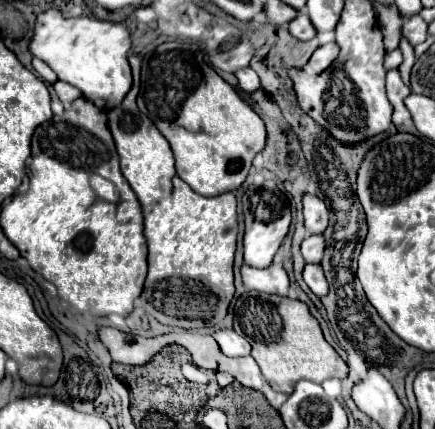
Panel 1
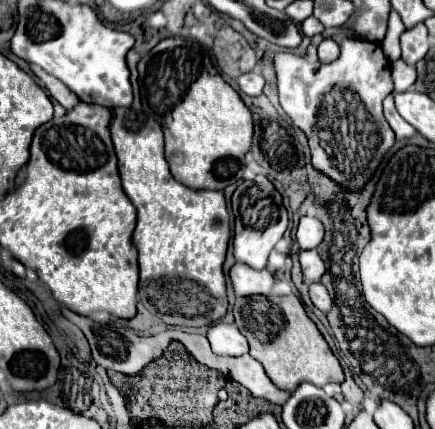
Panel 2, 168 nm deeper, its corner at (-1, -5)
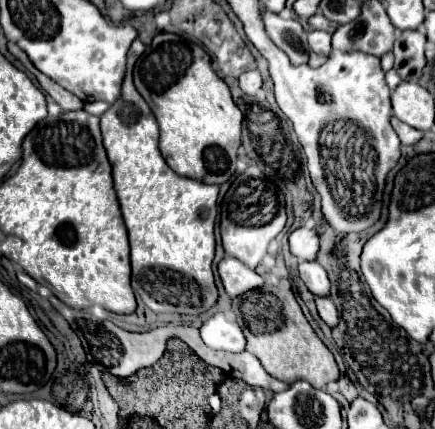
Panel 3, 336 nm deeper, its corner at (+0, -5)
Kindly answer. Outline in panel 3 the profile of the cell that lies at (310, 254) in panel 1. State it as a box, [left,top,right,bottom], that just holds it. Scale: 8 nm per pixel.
[300,261,330,297]

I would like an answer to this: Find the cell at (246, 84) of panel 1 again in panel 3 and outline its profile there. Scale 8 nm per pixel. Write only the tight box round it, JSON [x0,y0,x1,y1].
[238,71,262,95]

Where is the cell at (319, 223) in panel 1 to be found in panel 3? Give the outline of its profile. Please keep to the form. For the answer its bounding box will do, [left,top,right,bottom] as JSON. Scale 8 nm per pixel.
[290,227,318,261]

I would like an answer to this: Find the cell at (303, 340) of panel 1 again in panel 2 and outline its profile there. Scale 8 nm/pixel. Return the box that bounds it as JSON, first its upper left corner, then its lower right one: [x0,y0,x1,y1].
[233,295,345,393]

